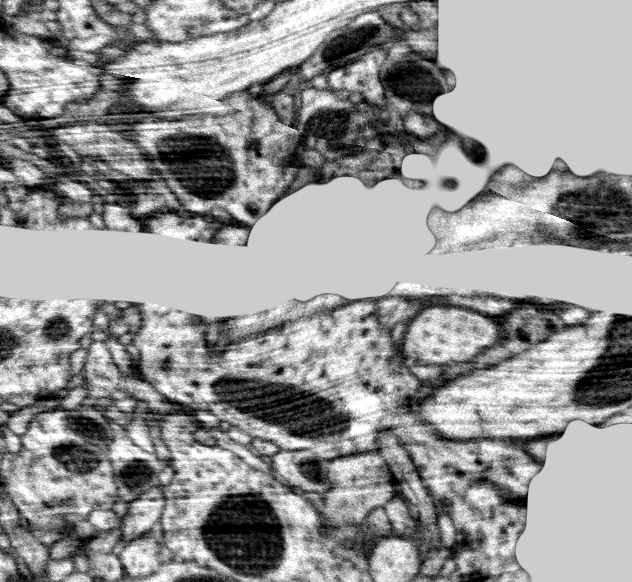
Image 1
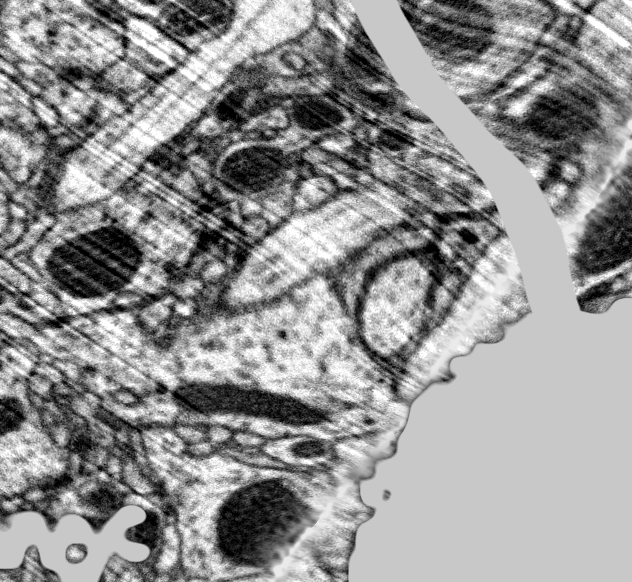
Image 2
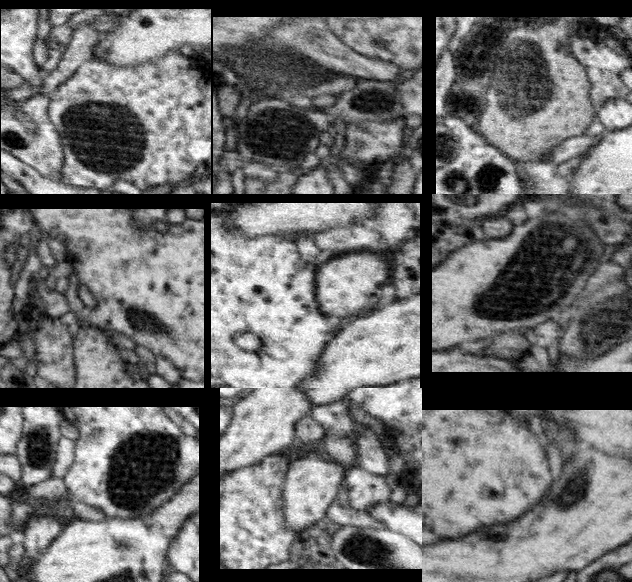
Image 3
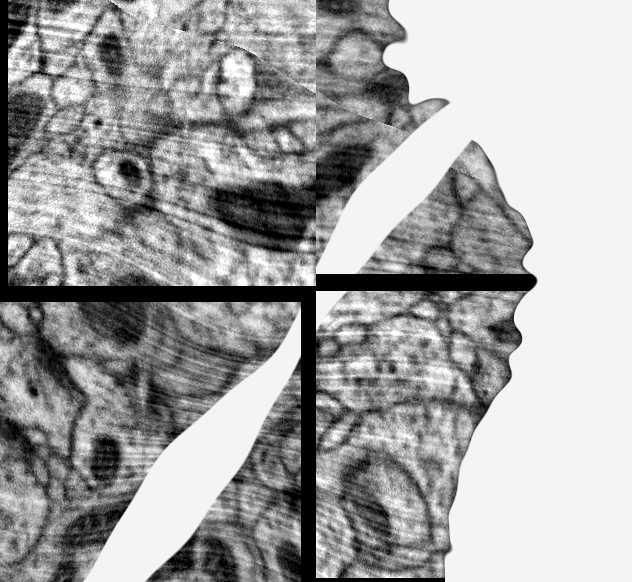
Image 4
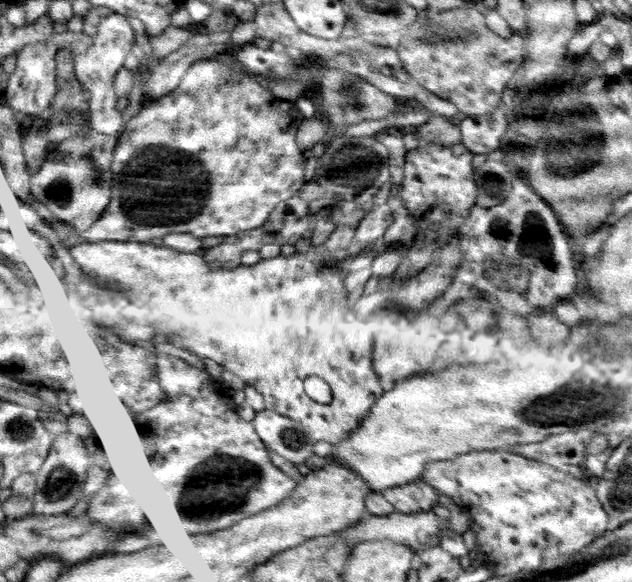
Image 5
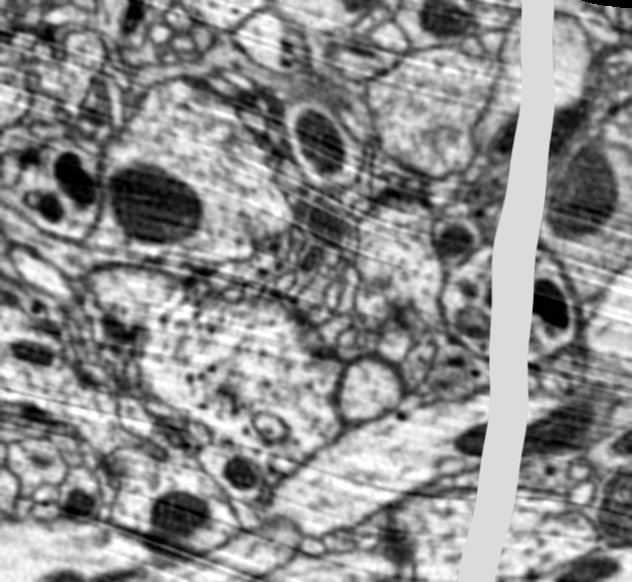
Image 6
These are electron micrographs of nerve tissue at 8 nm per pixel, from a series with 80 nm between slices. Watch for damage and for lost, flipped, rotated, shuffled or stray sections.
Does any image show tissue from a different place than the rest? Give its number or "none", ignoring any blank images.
4

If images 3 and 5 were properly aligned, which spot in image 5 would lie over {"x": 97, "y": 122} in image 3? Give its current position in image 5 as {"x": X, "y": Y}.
{"x": 158, "y": 169}

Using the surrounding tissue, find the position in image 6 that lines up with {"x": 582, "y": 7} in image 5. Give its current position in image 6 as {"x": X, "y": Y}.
{"x": 598, "y": 36}

